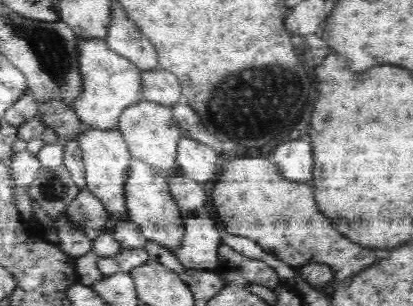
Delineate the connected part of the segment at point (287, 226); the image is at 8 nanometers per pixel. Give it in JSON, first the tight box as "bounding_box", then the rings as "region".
{"bounding_box":[210,157,366,281],"region":[[[264,157],[236,159],[224,165],[210,194],[214,211],[228,233],[258,241],[264,251],[288,265],[324,264],[332,267],[338,281],[366,267],[366,249],[332,229],[330,219],[324,219],[316,207],[312,185],[286,181]]]}

